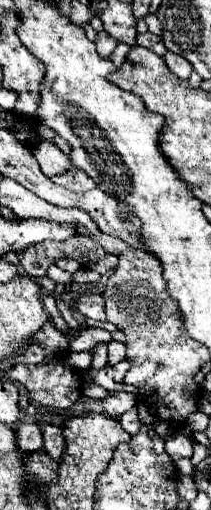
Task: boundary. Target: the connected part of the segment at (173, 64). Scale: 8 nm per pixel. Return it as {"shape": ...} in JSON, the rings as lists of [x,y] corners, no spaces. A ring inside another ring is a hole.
{"shape":[[[167,51],[167,53],[163,55],[163,59],[165,59],[167,67],[169,67],[169,69],[179,77],[179,79],[189,79],[193,67],[191,67],[191,63],[189,63],[185,57],[179,57],[179,55]]]}

